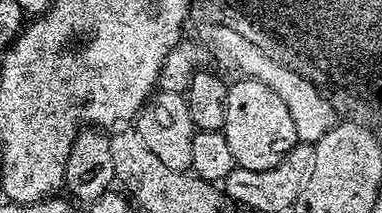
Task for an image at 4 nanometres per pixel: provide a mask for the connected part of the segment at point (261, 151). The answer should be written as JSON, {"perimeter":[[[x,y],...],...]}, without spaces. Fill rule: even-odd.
{"perimeter":[[[237,78],[229,84],[223,131],[231,145],[231,154],[235,154],[237,167],[247,170],[271,170],[299,144],[291,110],[280,95],[275,94],[271,86],[248,78]]]}

